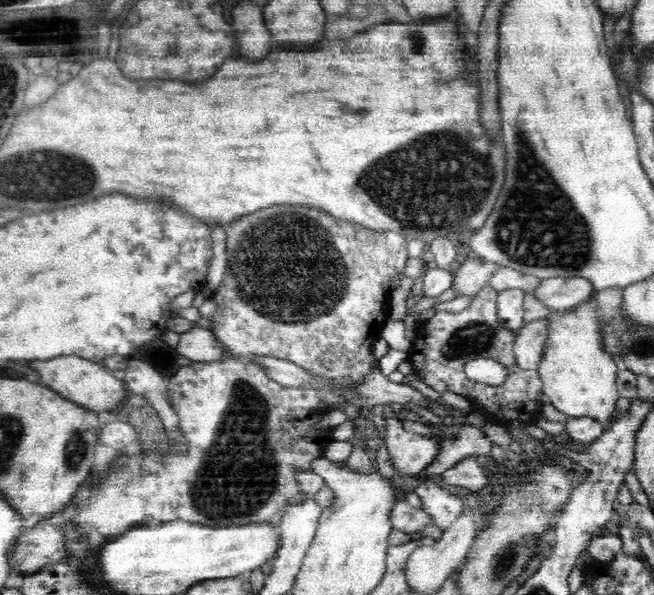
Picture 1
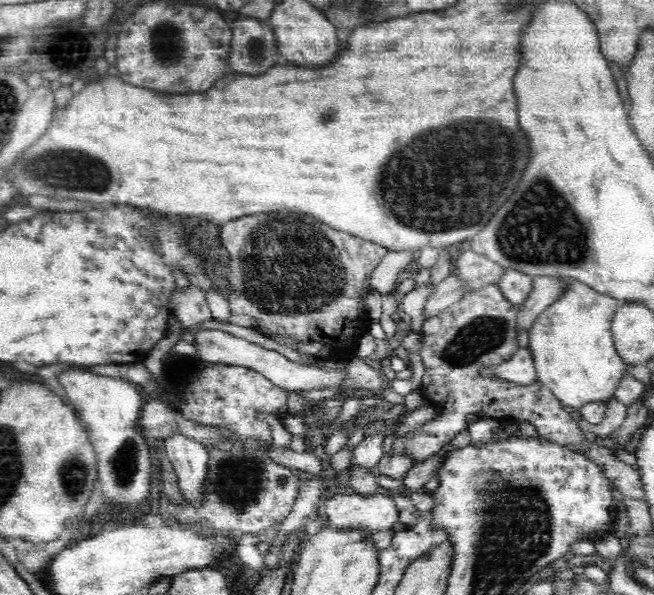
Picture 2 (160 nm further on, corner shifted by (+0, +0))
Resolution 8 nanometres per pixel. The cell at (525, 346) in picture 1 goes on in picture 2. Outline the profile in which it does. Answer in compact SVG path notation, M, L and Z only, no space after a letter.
M519 347L516 354L513 354L512 358L506 362L496 366L484 366L478 370L478 373L482 373L484 377L498 377L498 379L506 379L519 385L529 385L538 380L529 347Z

